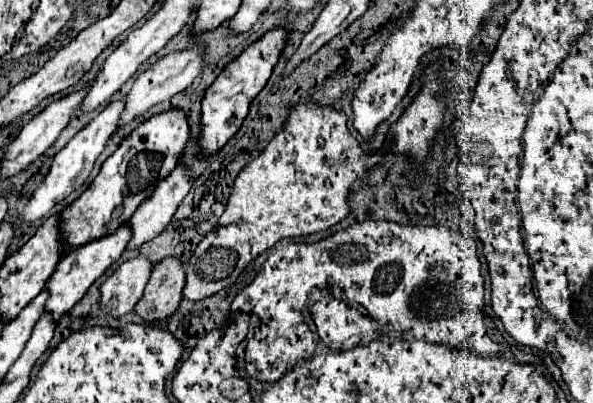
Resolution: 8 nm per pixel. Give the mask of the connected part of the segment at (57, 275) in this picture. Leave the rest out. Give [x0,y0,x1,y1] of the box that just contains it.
[45,223,133,321]

